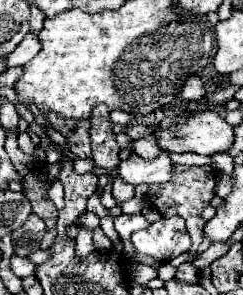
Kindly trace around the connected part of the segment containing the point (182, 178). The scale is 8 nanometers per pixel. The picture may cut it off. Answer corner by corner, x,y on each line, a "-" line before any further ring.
176,165
174,167
174,177
170,181
148,187
148,201
152,201
154,207
164,217
178,215
178,217
182,217
186,221
188,233
192,237
190,251
196,251
198,245
200,245
200,241
202,241
204,221
202,221
200,213
202,213
204,207
210,205
210,199
214,197
214,185
216,185
216,175
214,175
212,167
186,167
186,165

